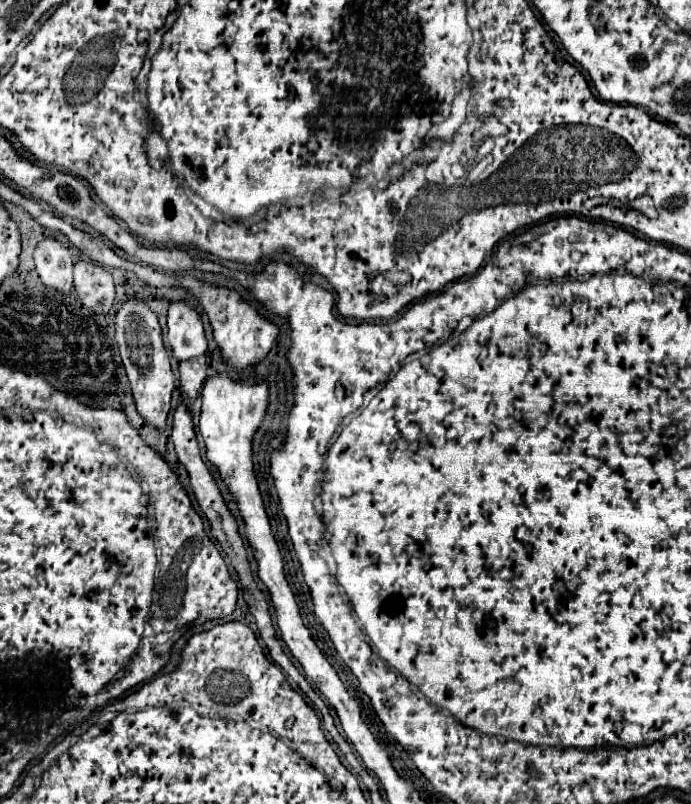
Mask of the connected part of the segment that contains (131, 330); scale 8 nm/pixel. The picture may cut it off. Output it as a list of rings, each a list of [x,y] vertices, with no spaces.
[[[128,299],[116,313],[116,341],[120,347],[120,357],[128,373],[132,395],[138,413],[146,423],[158,431],[166,429],[166,417],[170,413],[170,397],[174,389],[174,375],[170,369],[170,359],[162,343],[162,331],[156,313],[152,313],[142,301]]]

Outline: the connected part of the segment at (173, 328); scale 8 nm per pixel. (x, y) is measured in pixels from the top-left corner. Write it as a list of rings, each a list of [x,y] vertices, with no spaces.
[[[172,303],[168,309],[168,345],[178,363],[206,353],[206,337],[200,315],[186,303]]]

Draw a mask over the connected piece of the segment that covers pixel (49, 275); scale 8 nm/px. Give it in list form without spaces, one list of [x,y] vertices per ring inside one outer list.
[[[52,239],[38,243],[34,251],[34,261],[36,271],[48,289],[54,289],[56,293],[62,295],[68,295],[72,291],[74,259],[72,253],[62,243]]]

